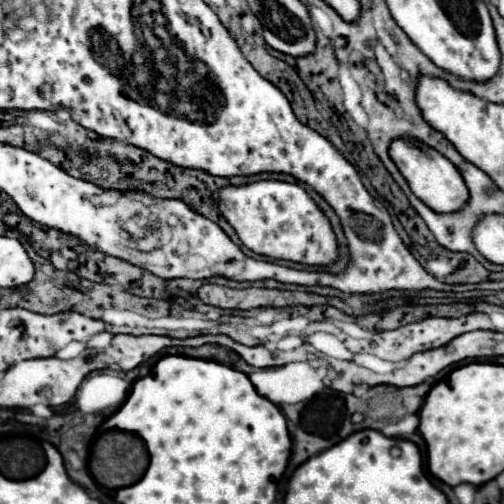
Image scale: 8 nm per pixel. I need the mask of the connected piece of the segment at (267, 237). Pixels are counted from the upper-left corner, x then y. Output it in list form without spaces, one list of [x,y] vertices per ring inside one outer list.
[[[255,181],[247,185],[227,185],[213,193],[219,213],[253,253],[305,265],[329,265],[337,259],[337,237],[315,201],[297,183]]]

